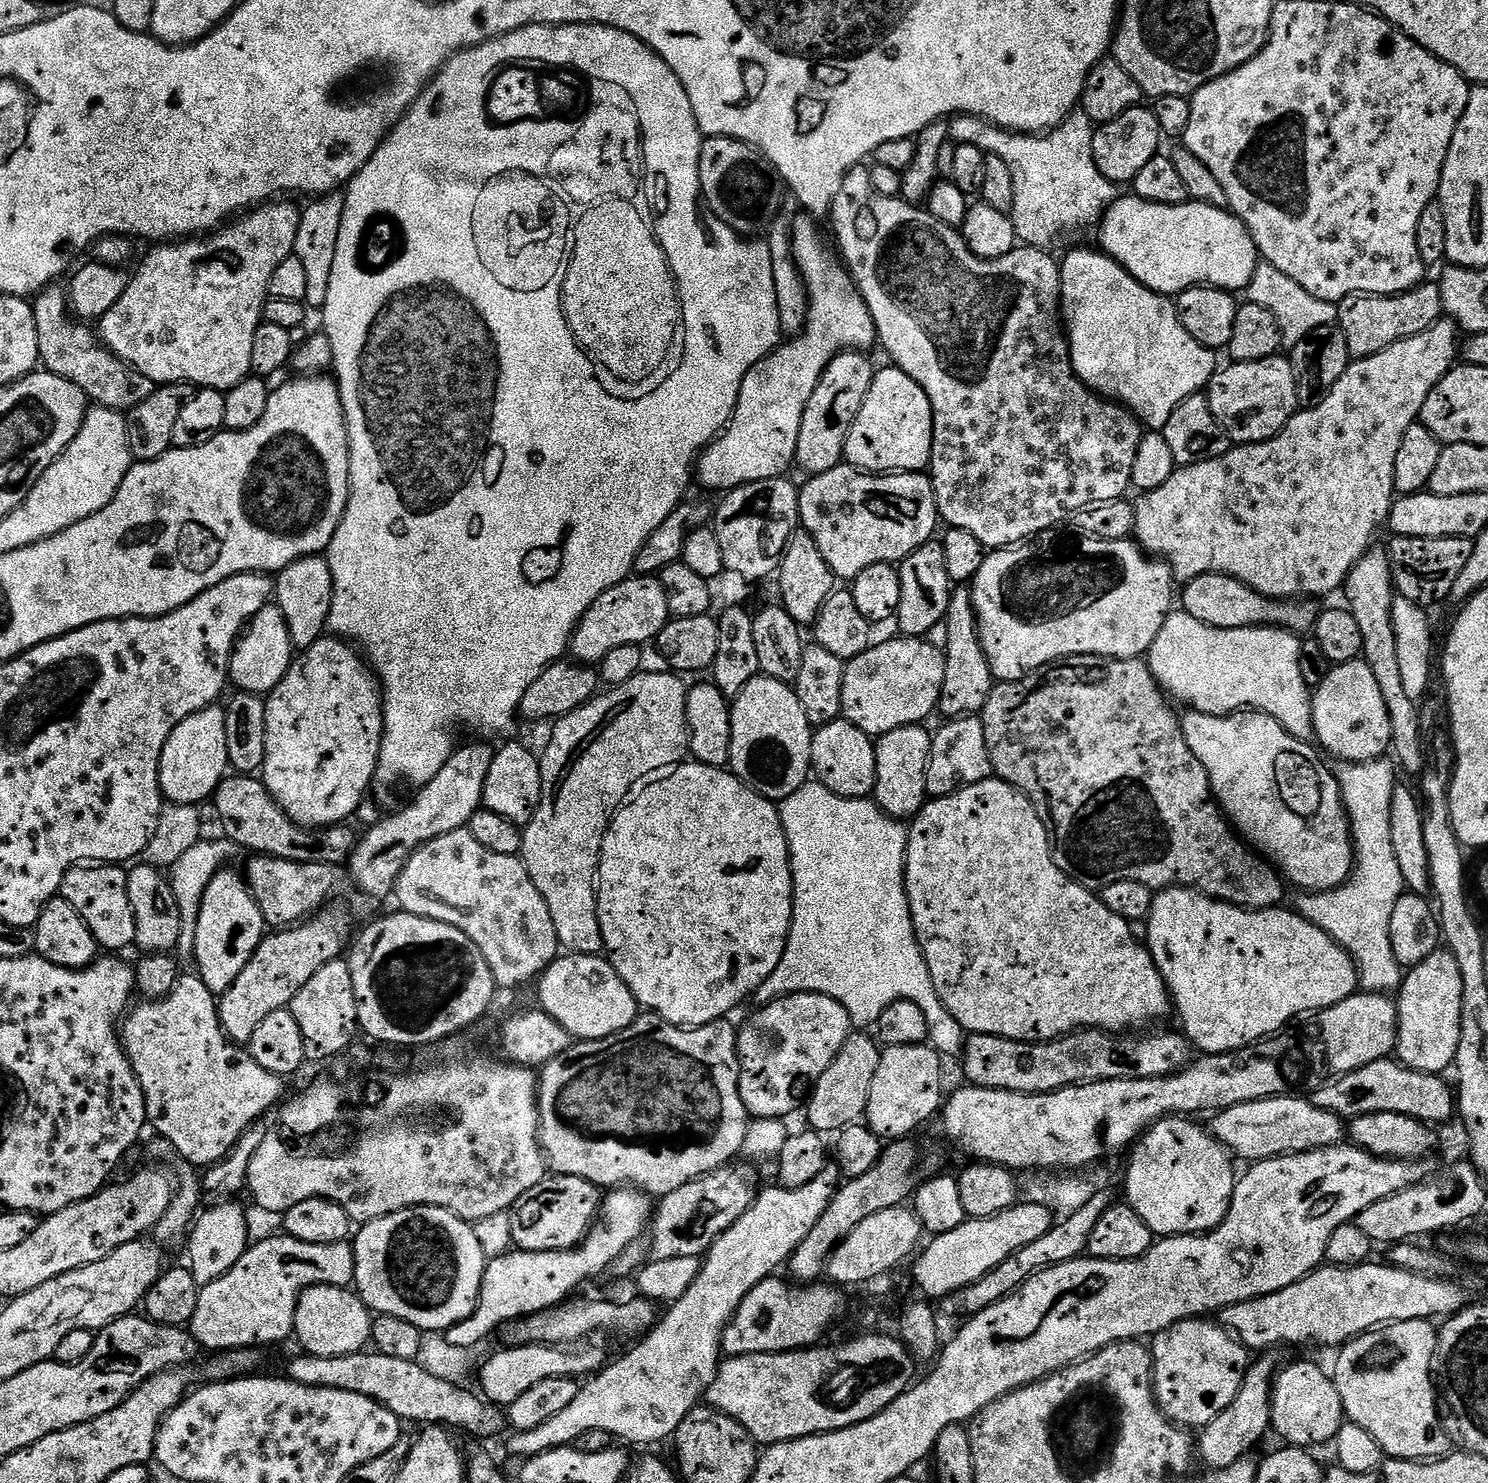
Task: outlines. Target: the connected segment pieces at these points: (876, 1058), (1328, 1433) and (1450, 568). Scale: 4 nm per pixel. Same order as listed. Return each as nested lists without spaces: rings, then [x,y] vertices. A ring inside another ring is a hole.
[[[853,1030],[846,1038],[842,1050],[838,1050],[834,1062],[826,1066],[826,1074],[822,1074],[822,1078],[818,1078],[818,1082],[812,1085],[812,1091],[806,1100],[807,1127],[811,1131],[838,1134],[848,1125],[865,1119],[870,1098],[870,1085],[874,1082],[874,1073],[878,1070],[882,1051],[877,1037],[867,1036],[868,1034],[864,1030]]]
[[[1304,1360],[1301,1364],[1281,1367],[1272,1382],[1272,1427],[1273,1433],[1281,1436],[1285,1445],[1315,1449],[1315,1444],[1335,1441],[1338,1430],[1346,1422],[1342,1398],[1331,1375],[1328,1376],[1316,1364]]]
[[[1392,536],[1390,542],[1392,545],[1387,545],[1386,551],[1390,562],[1392,563],[1392,583],[1395,584],[1397,593],[1405,596],[1412,603],[1419,604],[1423,609],[1431,609],[1431,604],[1440,604],[1443,600],[1447,601],[1454,590],[1454,581],[1458,579],[1458,574],[1466,566],[1466,561],[1470,559],[1470,550],[1472,549],[1472,540],[1467,536],[1451,536],[1450,538],[1410,538],[1409,536]]]

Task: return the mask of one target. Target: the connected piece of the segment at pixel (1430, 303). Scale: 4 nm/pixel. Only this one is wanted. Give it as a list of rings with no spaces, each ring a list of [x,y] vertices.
[[[1421,282],[1408,292],[1399,292],[1396,296],[1371,296],[1358,292],[1339,301],[1338,327],[1342,334],[1346,334],[1346,346],[1352,360],[1373,356],[1386,350],[1386,346],[1394,346],[1394,342],[1402,342],[1402,338],[1422,334],[1422,330],[1442,319],[1445,310],[1439,283],[1428,283]]]

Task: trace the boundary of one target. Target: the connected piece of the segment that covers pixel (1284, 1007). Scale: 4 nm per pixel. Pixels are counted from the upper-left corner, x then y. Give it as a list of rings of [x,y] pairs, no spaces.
[[[1166,888],[1153,895],[1152,909],[1146,921],[1146,927],[1148,927],[1146,947],[1152,953],[1154,962],[1166,982],[1168,995],[1171,996],[1174,1005],[1175,1015],[1180,1015],[1180,1020],[1184,1023],[1183,1035],[1187,1036],[1201,1053],[1237,1052],[1240,1048],[1247,1048],[1249,1044],[1275,1037],[1275,1032],[1287,1020],[1292,1020],[1295,1016],[1302,1015],[1303,1012],[1308,1012],[1307,1014],[1323,1012],[1324,1009],[1356,995],[1358,991],[1358,969],[1352,955],[1338,942],[1334,942],[1334,938],[1330,938],[1330,934],[1326,934],[1318,926],[1311,924],[1305,916],[1300,915],[1295,910],[1287,912],[1286,909],[1287,907],[1284,906],[1257,908],[1255,910],[1240,908],[1237,904],[1227,904],[1221,900],[1214,900],[1205,892],[1198,892],[1194,888]]]

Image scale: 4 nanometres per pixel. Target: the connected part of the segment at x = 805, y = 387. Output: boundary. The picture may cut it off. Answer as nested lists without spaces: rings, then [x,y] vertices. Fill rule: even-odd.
[[[797,215],[792,224],[792,257],[808,287],[808,317],[798,336],[781,343],[755,364],[742,382],[738,406],[728,427],[698,456],[698,480],[719,494],[727,494],[750,482],[779,480],[796,459],[798,430],[814,386],[839,352],[868,350],[877,343],[874,318],[835,255],[828,253],[815,219]],[[836,259],[836,260],[835,260]]]

